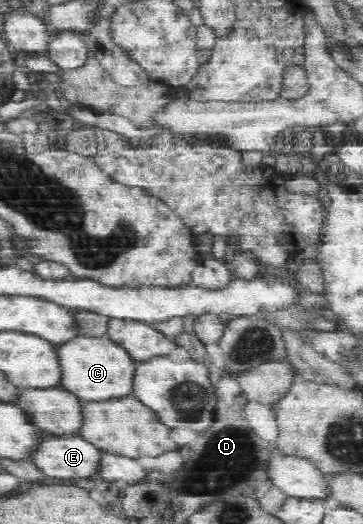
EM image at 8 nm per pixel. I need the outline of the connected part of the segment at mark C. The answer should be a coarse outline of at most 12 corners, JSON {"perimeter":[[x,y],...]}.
{"perimeter":[[80,335],[58,345],[61,386],[86,403],[135,390],[124,345]]}

